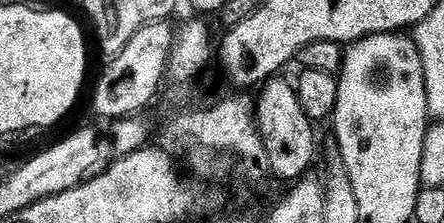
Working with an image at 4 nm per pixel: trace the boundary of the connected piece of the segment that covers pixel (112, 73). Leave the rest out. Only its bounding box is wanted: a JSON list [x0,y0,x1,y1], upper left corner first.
[92,21,174,121]

